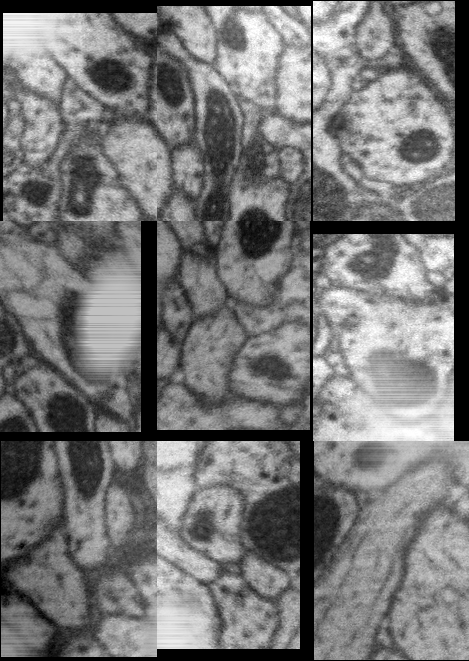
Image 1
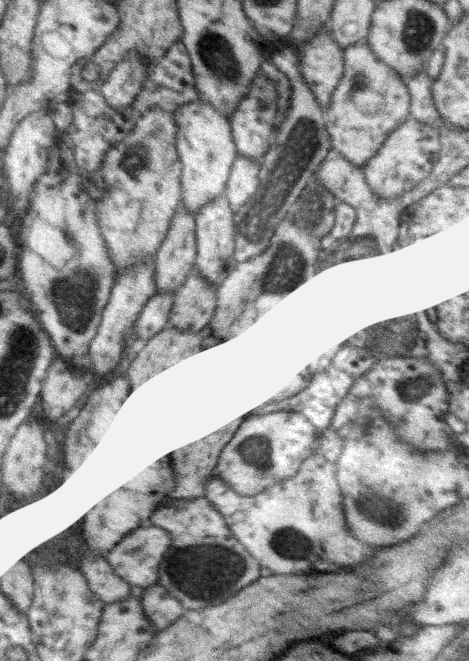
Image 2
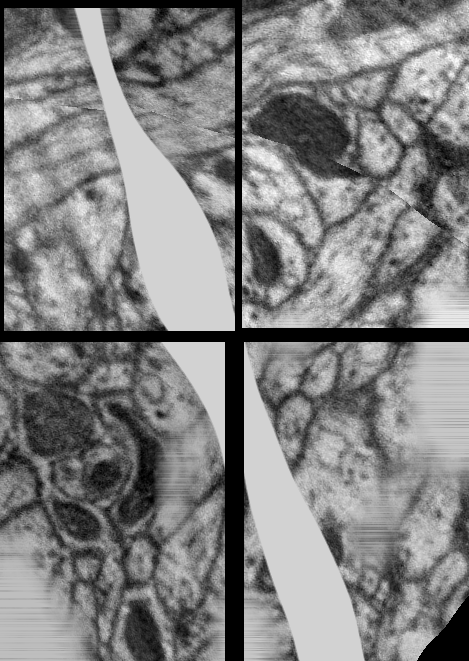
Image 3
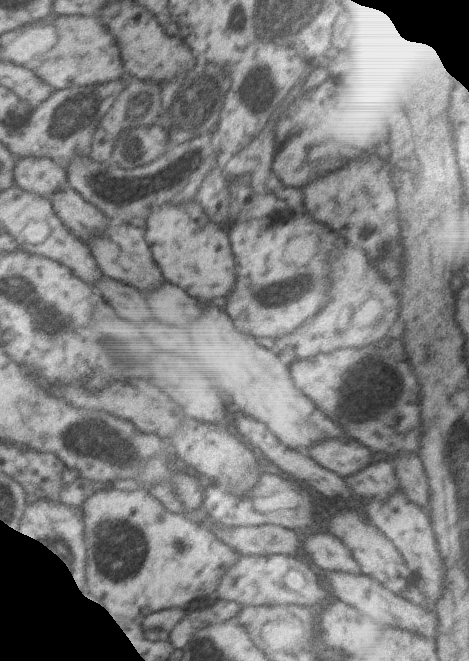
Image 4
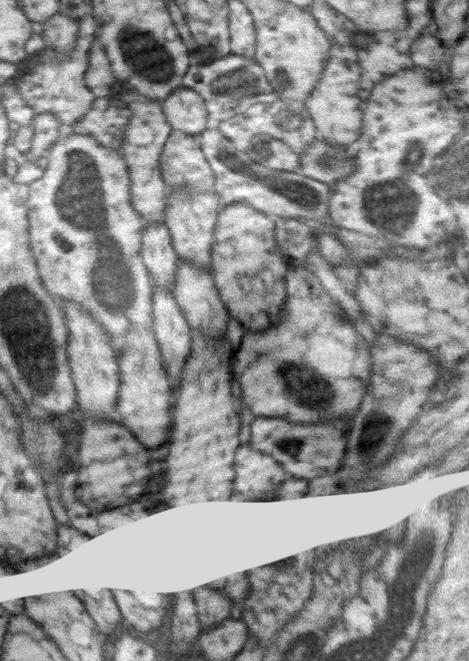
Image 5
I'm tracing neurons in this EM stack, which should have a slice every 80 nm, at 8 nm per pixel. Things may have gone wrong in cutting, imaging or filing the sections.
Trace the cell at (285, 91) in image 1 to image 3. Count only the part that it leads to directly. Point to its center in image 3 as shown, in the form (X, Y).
(13, 488)

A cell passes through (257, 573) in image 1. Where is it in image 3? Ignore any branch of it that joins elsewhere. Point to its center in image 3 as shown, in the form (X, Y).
(365, 92)

